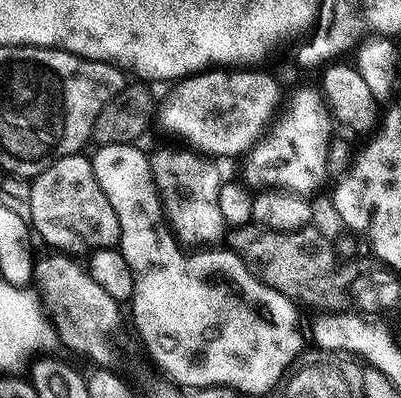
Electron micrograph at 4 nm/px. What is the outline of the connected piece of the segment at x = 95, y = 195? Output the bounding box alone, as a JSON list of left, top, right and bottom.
[28,156,122,254]

